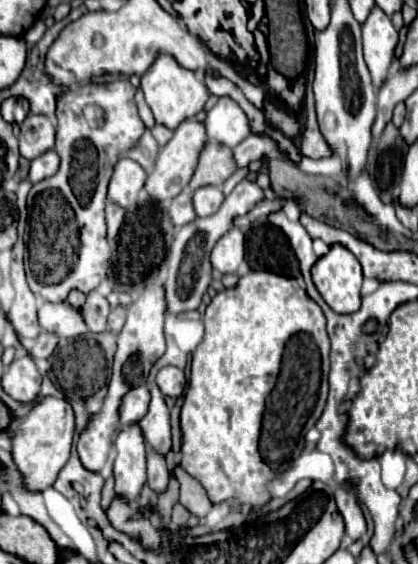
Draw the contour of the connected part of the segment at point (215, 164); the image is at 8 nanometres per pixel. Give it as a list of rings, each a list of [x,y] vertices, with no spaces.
[[[208,140],[206,148],[200,154],[198,170],[190,180],[192,192],[202,186],[222,186],[226,178],[230,178],[236,170],[234,154],[228,146],[222,146],[220,142]]]

